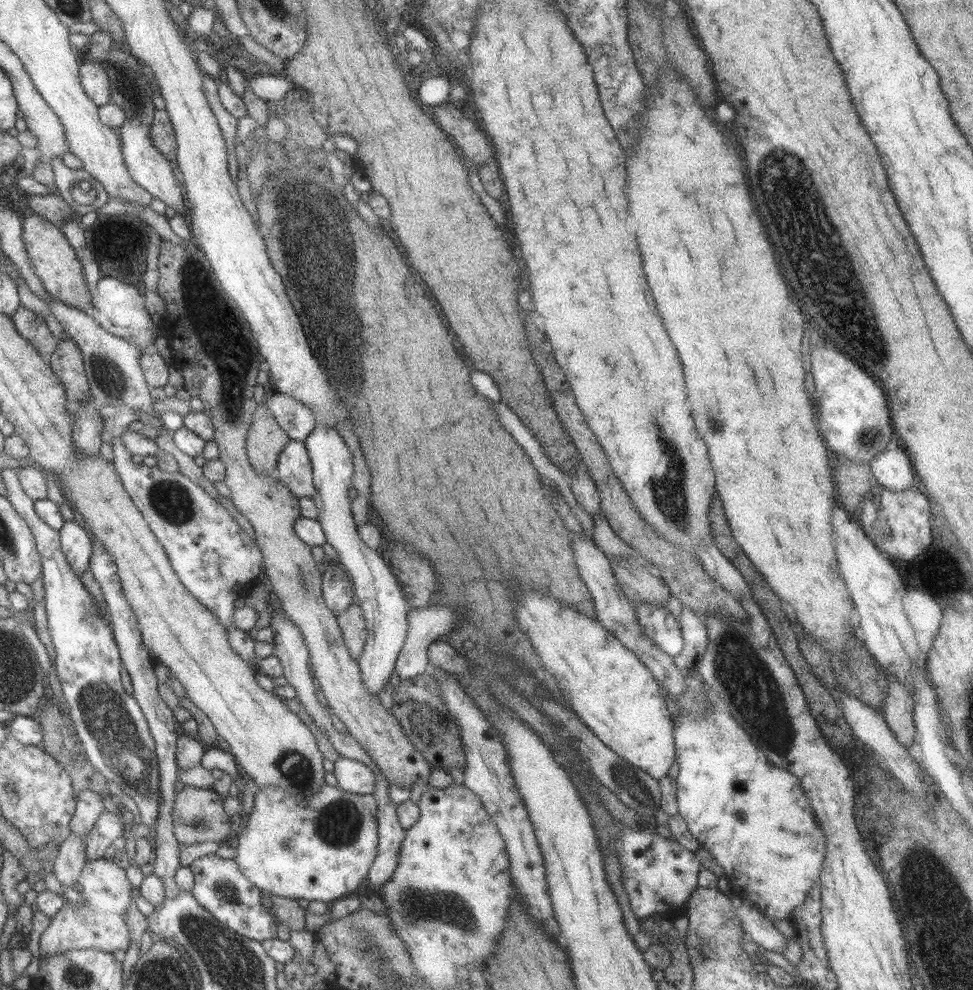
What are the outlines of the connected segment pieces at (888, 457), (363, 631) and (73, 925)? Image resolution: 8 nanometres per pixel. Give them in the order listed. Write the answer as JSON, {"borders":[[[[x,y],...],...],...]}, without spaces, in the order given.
{"borders":[[[[901,443],[895,450],[886,449],[870,460],[870,467],[877,483],[886,489],[898,492],[914,487],[912,460]]],[[[358,602],[337,616],[344,642],[354,660],[360,660],[368,638],[367,622]]],[[[102,857],[84,865],[78,885],[82,890],[82,898],[85,899],[84,905],[66,901],[40,936],[40,952],[50,955],[88,948],[110,953],[118,950],[126,952],[131,939],[124,914],[132,900],[132,885],[126,877],[126,871]]]]}

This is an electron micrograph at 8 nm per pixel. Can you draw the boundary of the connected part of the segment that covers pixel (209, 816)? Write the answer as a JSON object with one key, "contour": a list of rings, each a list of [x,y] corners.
{"contour":[[[185,786],[176,794],[173,806],[174,834],[181,845],[216,842],[221,844],[233,835],[230,816],[224,811],[224,802],[213,788],[194,788]]]}

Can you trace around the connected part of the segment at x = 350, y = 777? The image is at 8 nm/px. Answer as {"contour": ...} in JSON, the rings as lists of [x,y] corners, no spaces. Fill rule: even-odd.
{"contour":[[[340,757],[333,773],[337,786],[352,794],[370,794],[375,787],[375,774],[362,762]]]}

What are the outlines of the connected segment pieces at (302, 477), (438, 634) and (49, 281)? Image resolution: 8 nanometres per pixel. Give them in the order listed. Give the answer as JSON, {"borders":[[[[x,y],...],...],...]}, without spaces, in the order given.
{"borders":[[[[290,439],[286,443],[278,456],[275,476],[299,498],[312,498],[316,494],[313,467],[304,441]]],[[[449,606],[411,607],[407,614],[409,626],[407,637],[395,662],[395,670],[401,679],[410,679],[429,671],[429,646],[434,641],[443,640],[456,626],[462,616]]],[[[28,213],[23,221],[23,239],[27,253],[36,274],[44,288],[58,301],[83,311],[92,307],[93,296],[90,292],[82,264],[78,260],[74,247],[68,242],[61,227],[47,218],[35,213]]]]}

